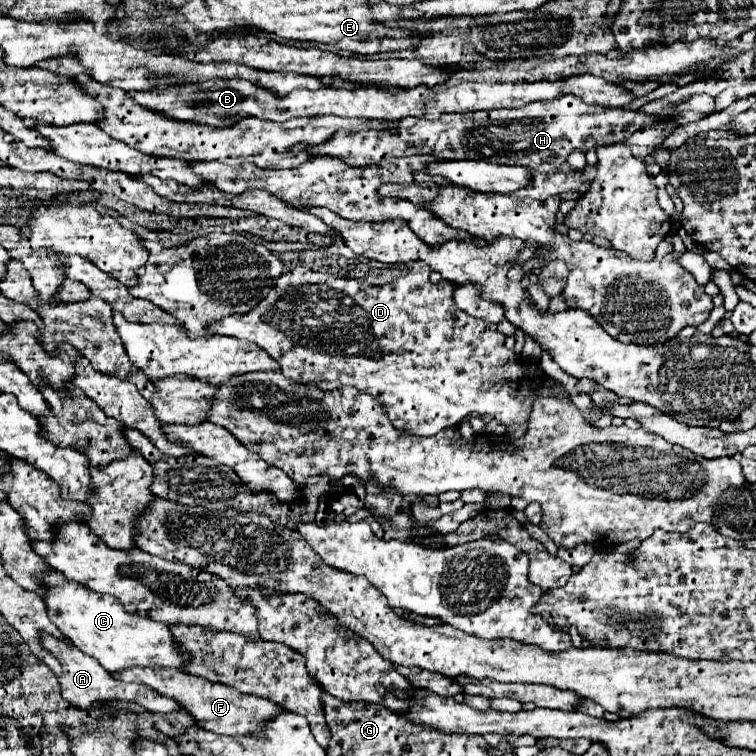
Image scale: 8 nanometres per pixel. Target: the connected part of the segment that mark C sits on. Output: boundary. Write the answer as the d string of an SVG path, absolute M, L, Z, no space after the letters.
M48 571L40 581L46 589L44 603L52 623L66 639L70 639L82 653L94 657L106 671L112 673L134 665L184 669L184 655L180 649L174 647L168 627L160 621L140 617L138 613L126 613L126 609L122 609L122 603L116 597L94 593L78 585L76 581L70 581L58 571Z

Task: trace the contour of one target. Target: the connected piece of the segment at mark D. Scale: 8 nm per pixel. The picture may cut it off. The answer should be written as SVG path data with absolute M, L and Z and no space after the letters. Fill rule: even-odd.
M420 261L414 263L404 277L382 287L372 287L358 279L338 279L330 273L296 265L282 271L274 289L270 289L270 293L250 313L222 317L222 321L210 323L208 331L256 343L276 359L282 373L296 383L316 385L324 391L354 385L356 389L370 393L378 399L398 429L418 437L440 433L472 415L498 419L506 427L526 425L538 391L548 383L558 395L568 397L560 383L550 381L538 369L536 361L522 361L514 351L506 349L504 337L498 333L494 323L474 319L460 311L452 301L454 289L456 285L450 281L432 283L430 267ZM512 371L526 373L522 373L518 381L508 381Z

